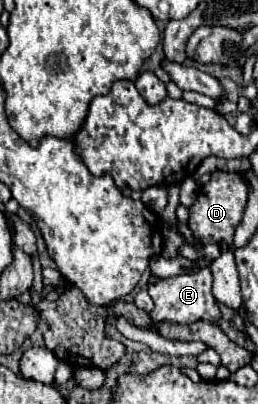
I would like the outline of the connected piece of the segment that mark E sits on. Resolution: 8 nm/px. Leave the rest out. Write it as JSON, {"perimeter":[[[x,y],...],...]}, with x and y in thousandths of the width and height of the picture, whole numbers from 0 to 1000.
{"perimeter":[[[783,661],[752,681],[682,681],[659,691],[620,691],[612,700],[574,710],[589,745],[605,750],[581,775],[589,795],[667,795],[667,800],[752,800],[752,795],[822,795],[853,790],[853,765],[822,730],[822,676],[806,661]]]}

